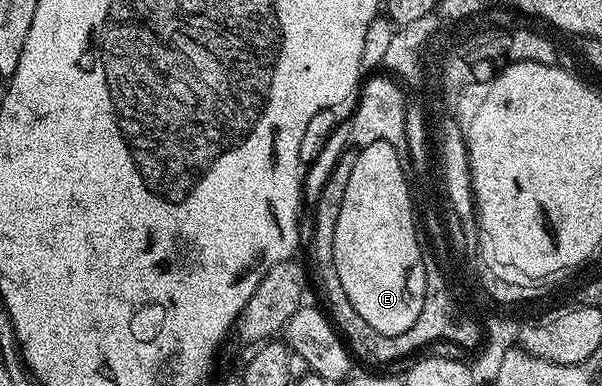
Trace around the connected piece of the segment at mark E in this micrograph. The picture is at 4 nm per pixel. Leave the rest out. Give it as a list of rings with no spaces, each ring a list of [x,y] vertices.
[[[372,149],[360,156],[356,169],[352,172],[352,184],[348,184],[348,196],[342,197],[342,211],[338,214],[338,227],[334,230],[334,267],[350,298],[350,306],[358,310],[360,317],[374,330],[380,332],[400,332],[400,328],[410,330],[418,322],[420,296],[425,296],[424,268],[420,268],[418,241],[412,240],[412,220],[410,218],[410,194],[404,193],[402,170],[398,170],[398,158],[383,149]]]

